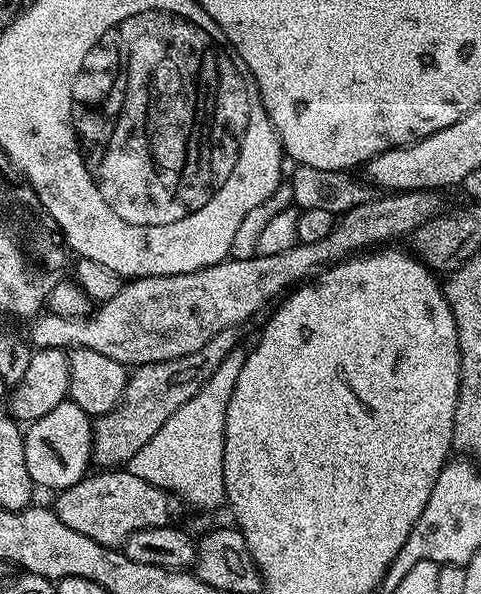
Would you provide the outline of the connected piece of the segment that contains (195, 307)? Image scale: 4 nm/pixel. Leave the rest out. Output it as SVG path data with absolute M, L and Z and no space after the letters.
M437 190L382 193L379 194L379 199L367 198L366 202L345 211L332 231L320 241L311 244L297 242L292 249L284 249L284 253L256 254L248 260L227 257L221 263L183 275L153 275L123 282L120 293L116 293L116 297L101 304L89 318L65 319L49 313L39 314L29 324L31 327L28 342L34 349L44 347L96 349L96 353L104 353L104 357L112 357L112 361L120 361L130 369L142 367L145 363L159 363L168 361L172 357L184 357L184 353L196 353L196 349L204 349L204 345L208 345L208 341L212 341L216 333L229 327L242 325L245 319L252 318L265 303L273 304L287 289L309 280L315 273L343 262L353 253L360 253L371 248L368 246L372 243L382 245L387 241L396 241L394 239L400 235L407 236L413 233L417 227L439 214L438 195Z

